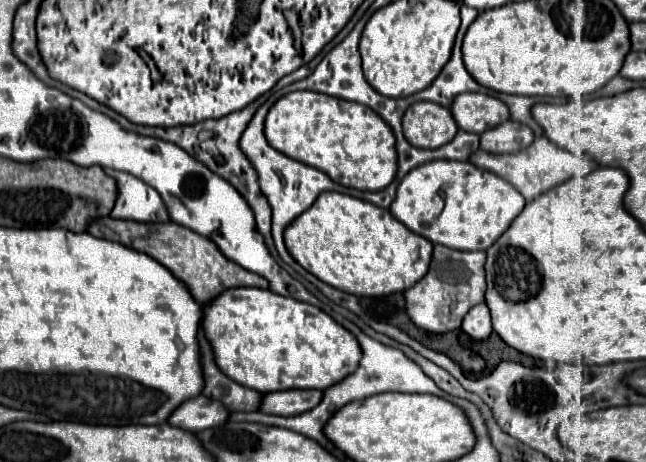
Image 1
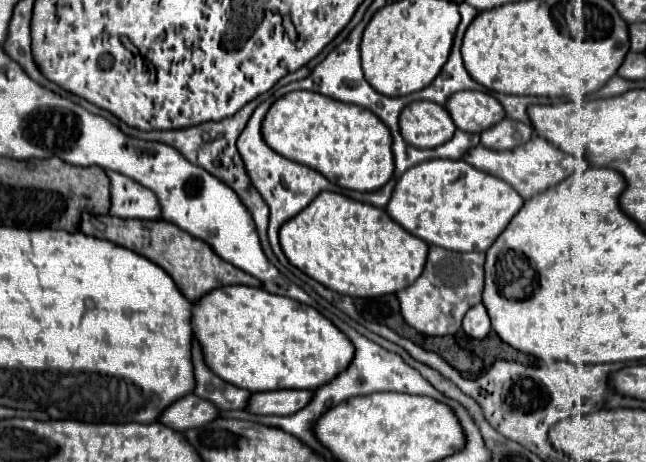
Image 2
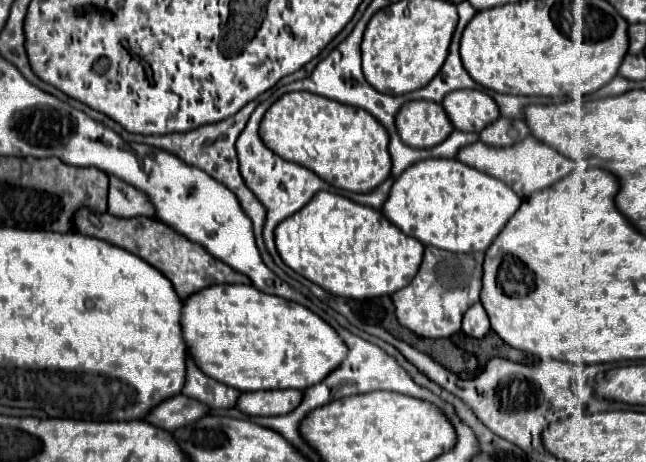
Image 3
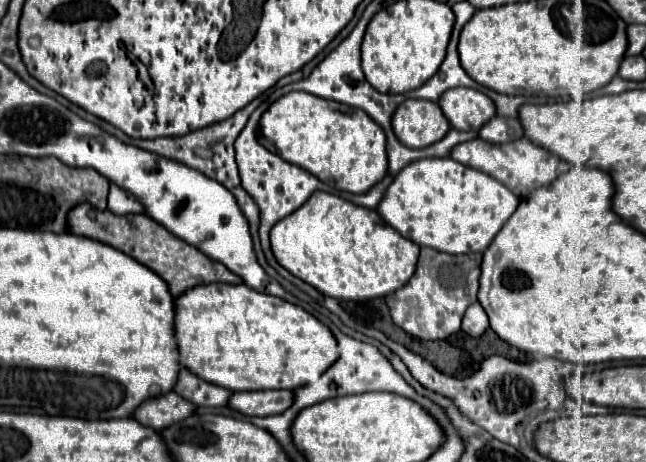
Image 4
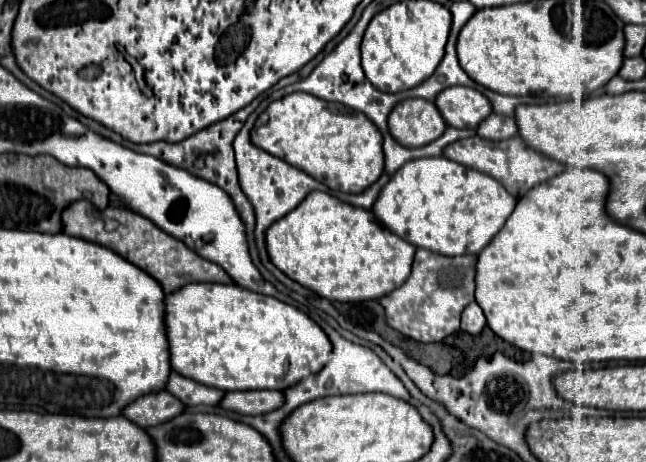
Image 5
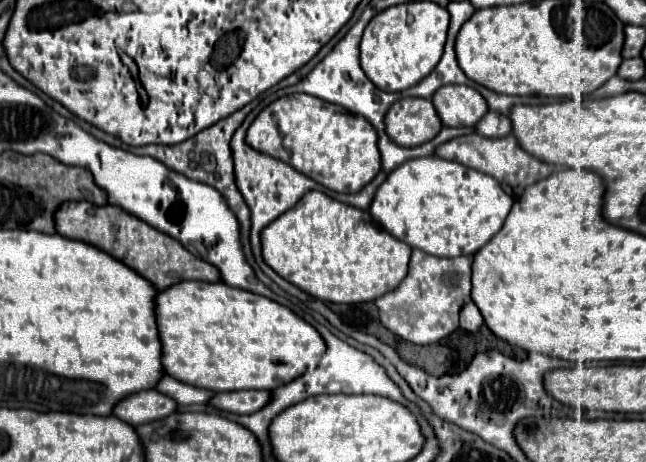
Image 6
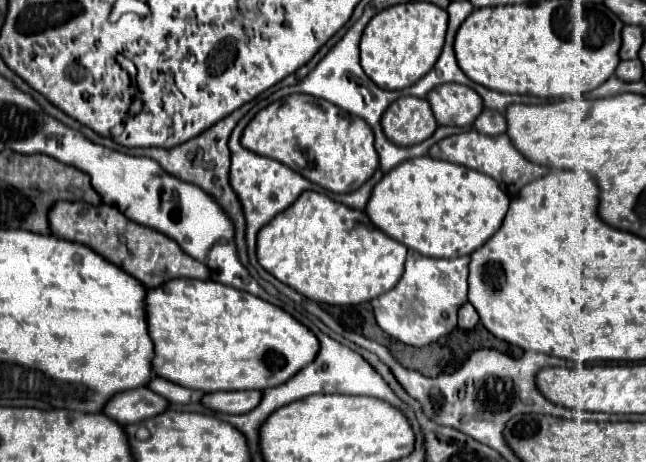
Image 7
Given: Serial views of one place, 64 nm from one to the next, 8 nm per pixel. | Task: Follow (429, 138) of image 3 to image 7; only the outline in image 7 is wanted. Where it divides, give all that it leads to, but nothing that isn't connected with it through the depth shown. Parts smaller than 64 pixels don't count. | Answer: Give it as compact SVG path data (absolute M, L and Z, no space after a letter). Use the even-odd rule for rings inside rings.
M402 96L394 100L382 114L382 130L388 140L398 146L420 144L438 128L428 100Z

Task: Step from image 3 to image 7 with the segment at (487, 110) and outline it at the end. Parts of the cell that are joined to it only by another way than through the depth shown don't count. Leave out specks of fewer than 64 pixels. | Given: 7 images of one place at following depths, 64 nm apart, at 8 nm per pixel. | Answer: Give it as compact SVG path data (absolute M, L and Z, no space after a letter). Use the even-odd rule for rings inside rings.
M464 84L436 86L426 100L440 126L470 126L484 108L480 96Z

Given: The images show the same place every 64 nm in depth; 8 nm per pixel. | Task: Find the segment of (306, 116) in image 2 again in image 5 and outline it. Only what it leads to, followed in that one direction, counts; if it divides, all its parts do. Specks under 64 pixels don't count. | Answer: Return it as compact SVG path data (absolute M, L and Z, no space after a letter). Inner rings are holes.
M294 92L272 102L266 112L258 116L250 140L264 152L308 172L330 190L338 188L340 192L358 194L374 184L384 172L382 136L376 126L362 112L304 92Z

